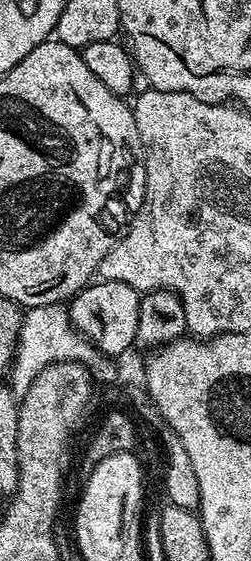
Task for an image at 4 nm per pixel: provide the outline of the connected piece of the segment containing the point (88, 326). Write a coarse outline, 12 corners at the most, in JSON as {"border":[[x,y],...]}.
{"border":[[111,279],[69,300],[86,342],[120,357],[134,338],[140,292]]}

